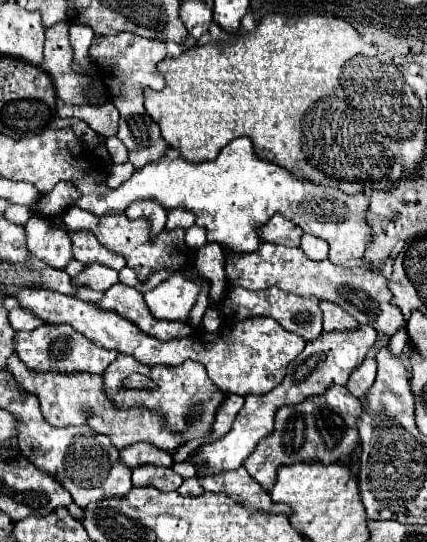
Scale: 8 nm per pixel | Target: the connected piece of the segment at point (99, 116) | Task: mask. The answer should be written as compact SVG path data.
M106 102L102 106L94 104L62 104L58 108L60 118L80 118L84 120L94 132L108 138L114 136L118 130L118 110L112 102Z

